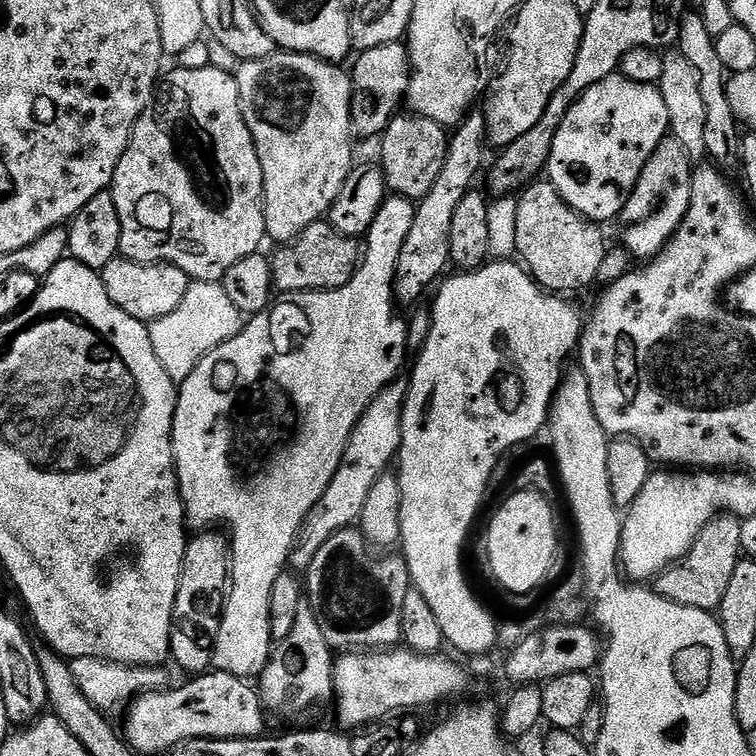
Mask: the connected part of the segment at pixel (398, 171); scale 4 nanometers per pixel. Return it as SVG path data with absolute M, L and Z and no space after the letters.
M407 115L393 116L392 121L379 137L378 164L384 170L384 183L391 195L404 196L408 200L419 202L423 196L430 194L430 186L434 186L434 178L438 178L438 173L442 170L442 162L446 160L450 132L445 125L425 116Z

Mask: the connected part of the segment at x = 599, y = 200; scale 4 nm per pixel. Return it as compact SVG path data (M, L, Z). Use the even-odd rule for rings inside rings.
M619 74L607 76L602 82L590 86L590 90L582 93L578 102L570 106L566 118L562 118L550 146L546 179L556 187L563 200L584 219L593 222L615 221L628 201L628 195L634 190L646 162L650 162L650 154L658 150L669 132L666 102L662 102L662 94L657 85L630 82Z

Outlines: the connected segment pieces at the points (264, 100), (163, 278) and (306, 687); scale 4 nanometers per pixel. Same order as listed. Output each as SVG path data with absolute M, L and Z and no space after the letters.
M276 50L266 58L243 61L239 67L234 75L242 118L252 135L258 162L262 162L264 231L269 241L277 240L275 243L283 246L297 240L306 226L321 223L327 217L354 167L352 82L343 67L301 52Z
M123 258L111 260L100 272L100 280L106 294L110 294L110 302L114 302L118 310L126 310L130 318L145 322L174 314L174 310L182 306L182 298L186 298L190 283L187 274L173 264L139 264Z
M307 602L300 604L298 618L294 618L294 630L273 647L272 659L258 677L260 701L271 715L273 712L276 716L300 716L310 711L315 704L333 695L333 663L334 650L318 627L314 610Z

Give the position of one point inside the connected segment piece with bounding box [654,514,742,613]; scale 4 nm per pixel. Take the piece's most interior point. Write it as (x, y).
(700, 579)

